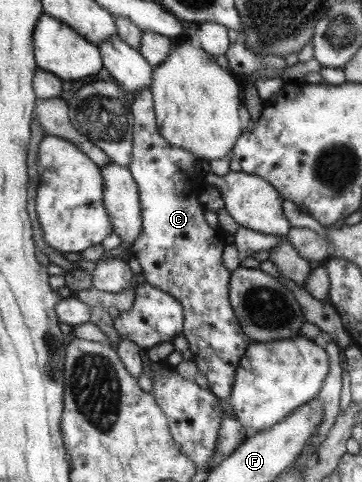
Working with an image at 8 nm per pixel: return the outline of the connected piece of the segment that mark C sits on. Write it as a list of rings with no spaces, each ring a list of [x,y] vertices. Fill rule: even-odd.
[[[143,88],[133,94],[133,102],[129,106],[132,115],[132,150],[129,171],[136,182],[140,193],[141,234],[130,245],[129,255],[139,262],[141,274],[146,284],[168,292],[184,307],[184,330],[182,336],[187,340],[192,361],[207,381],[207,388],[219,399],[229,398],[233,382],[236,381],[236,369],[251,339],[239,327],[232,305],[229,303],[228,291],[231,282],[231,271],[221,265],[223,251],[223,235],[213,231],[203,219],[202,205],[196,201],[197,195],[205,183],[199,172],[195,170],[197,156],[181,148],[170,147],[160,135],[156,123],[155,108],[152,106],[152,91]]]

